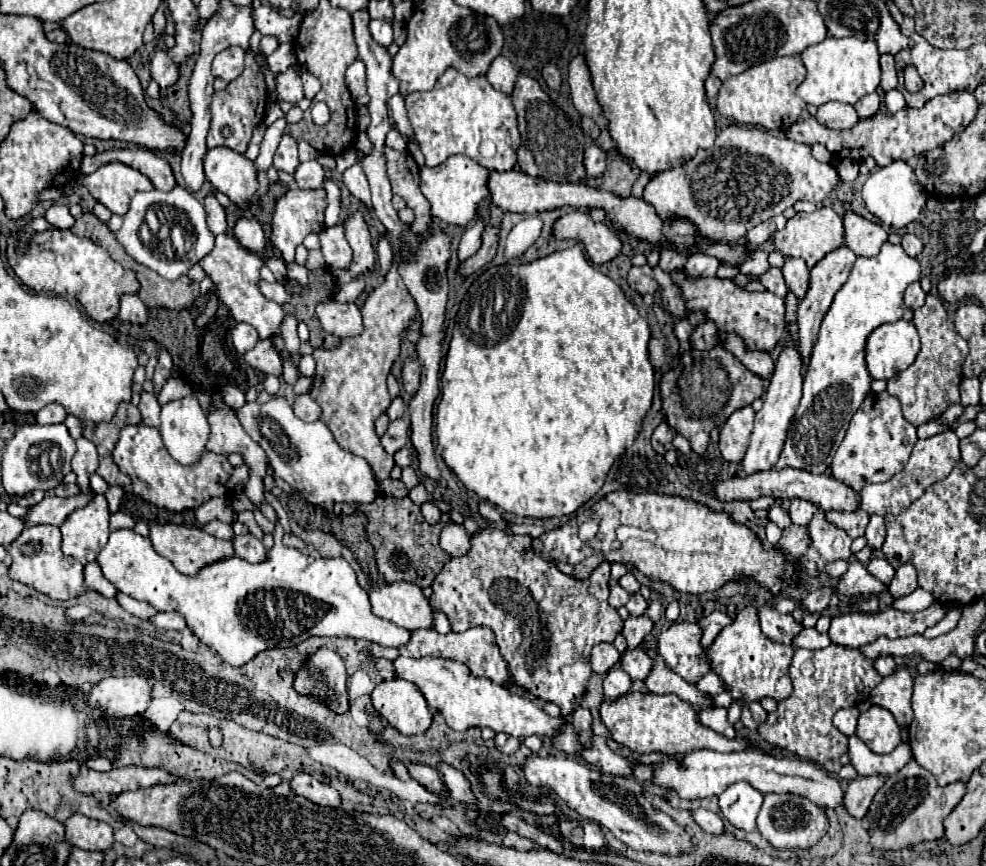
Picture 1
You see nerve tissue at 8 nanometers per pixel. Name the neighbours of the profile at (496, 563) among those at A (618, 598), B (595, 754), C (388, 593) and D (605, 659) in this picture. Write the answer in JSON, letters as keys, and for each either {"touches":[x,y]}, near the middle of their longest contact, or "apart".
{"A":{"touches":[609,595]},"B":{"touches":[563,718]},"C":{"touches":[430,605]},"D":{"touches":[592,650]}}

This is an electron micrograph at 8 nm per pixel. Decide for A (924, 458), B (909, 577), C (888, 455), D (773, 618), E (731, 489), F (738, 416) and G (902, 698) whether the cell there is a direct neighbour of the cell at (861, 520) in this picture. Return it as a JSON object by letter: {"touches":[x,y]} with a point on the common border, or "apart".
{"A":{"touches":[864,511]},"B":"apart","C":"apart","D":"apart","E":{"touches":[842,511]},"F":"apart","G":"apart"}

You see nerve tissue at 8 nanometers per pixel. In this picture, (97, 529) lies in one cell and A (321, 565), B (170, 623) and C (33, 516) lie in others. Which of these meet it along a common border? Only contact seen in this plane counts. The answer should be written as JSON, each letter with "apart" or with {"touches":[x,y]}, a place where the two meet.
{"A":{"touches":[104,546]},"B":"apart","C":{"touches":[76,509]}}

